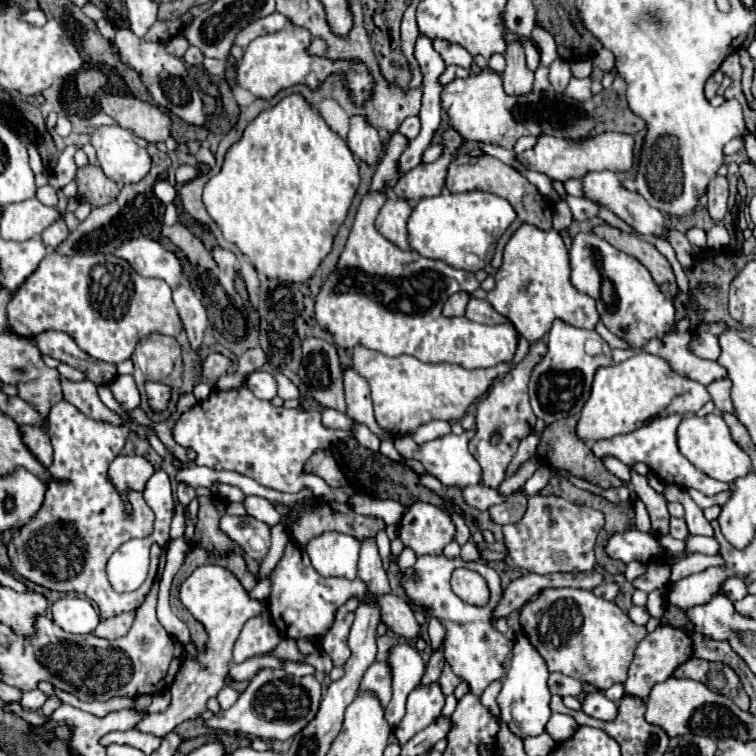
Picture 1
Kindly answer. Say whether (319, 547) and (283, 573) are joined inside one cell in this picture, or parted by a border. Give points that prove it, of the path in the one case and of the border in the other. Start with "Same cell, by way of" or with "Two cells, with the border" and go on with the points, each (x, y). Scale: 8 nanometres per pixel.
Two cells, with the border (304, 548), (310, 557), (312, 566), (320, 576), (326, 578), (347, 578), (348, 580), (355, 580), (357, 577)

